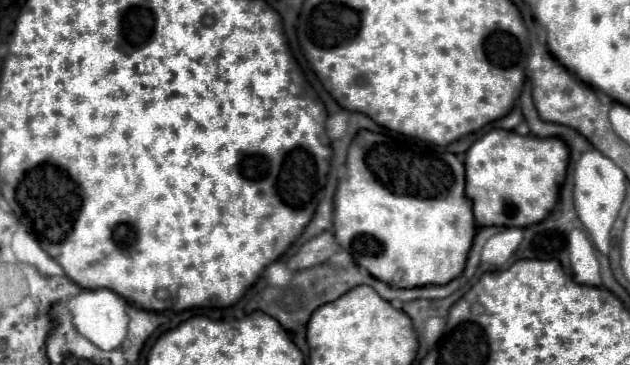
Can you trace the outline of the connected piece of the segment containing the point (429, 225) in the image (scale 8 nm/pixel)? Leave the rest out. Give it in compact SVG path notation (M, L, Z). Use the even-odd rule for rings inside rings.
M362 129L348 147L346 177L338 181L334 193L336 241L352 255L356 265L392 287L446 285L462 275L476 235L476 223L464 187L464 163L454 153L418 139L390 137Z

